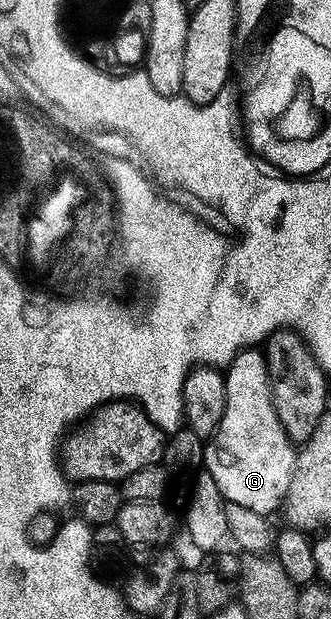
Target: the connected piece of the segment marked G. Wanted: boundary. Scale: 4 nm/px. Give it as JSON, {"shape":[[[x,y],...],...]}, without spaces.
{"shape":[[[258,348],[245,349],[226,366],[225,376],[225,415],[221,415],[219,430],[206,442],[202,464],[206,473],[213,475],[224,501],[249,507],[249,511],[274,514],[274,509],[287,500],[297,449],[277,419],[266,356]]]}

